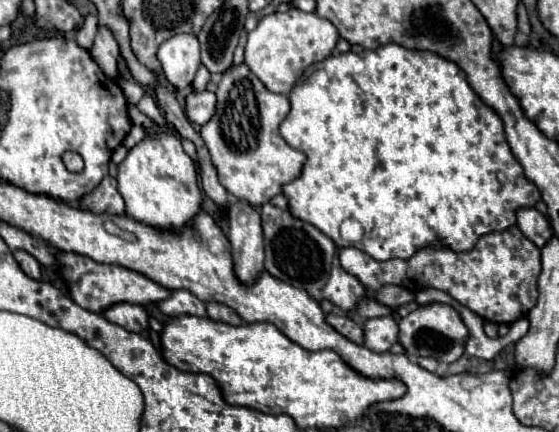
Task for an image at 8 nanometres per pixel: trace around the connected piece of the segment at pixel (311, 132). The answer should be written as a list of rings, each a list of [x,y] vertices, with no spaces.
[[[388,44],[380,46],[376,50],[362,50],[360,54],[346,52],[346,54],[332,54],[330,58],[312,64],[296,82],[296,86],[290,92],[290,112],[280,124],[282,138],[292,144],[292,148],[306,154],[306,162],[302,168],[302,174],[294,178],[292,182],[282,186],[282,194],[288,200],[288,210],[294,218],[300,218],[312,226],[316,226],[320,232],[324,232],[328,238],[334,240],[340,236],[340,224],[346,218],[354,218],[362,224],[364,236],[360,242],[356,242],[356,248],[370,254],[374,260],[390,260],[390,258],[404,258],[408,260],[416,252],[424,248],[450,248],[454,252],[472,250],[480,236],[488,232],[500,232],[508,226],[516,224],[516,210],[522,206],[534,206],[540,200],[538,188],[524,176],[524,170],[520,162],[514,158],[500,116],[486,106],[478,94],[470,88],[466,82],[466,74],[454,64],[444,58],[436,58],[436,54],[424,54],[424,52],[412,52],[404,50],[402,46]]]

